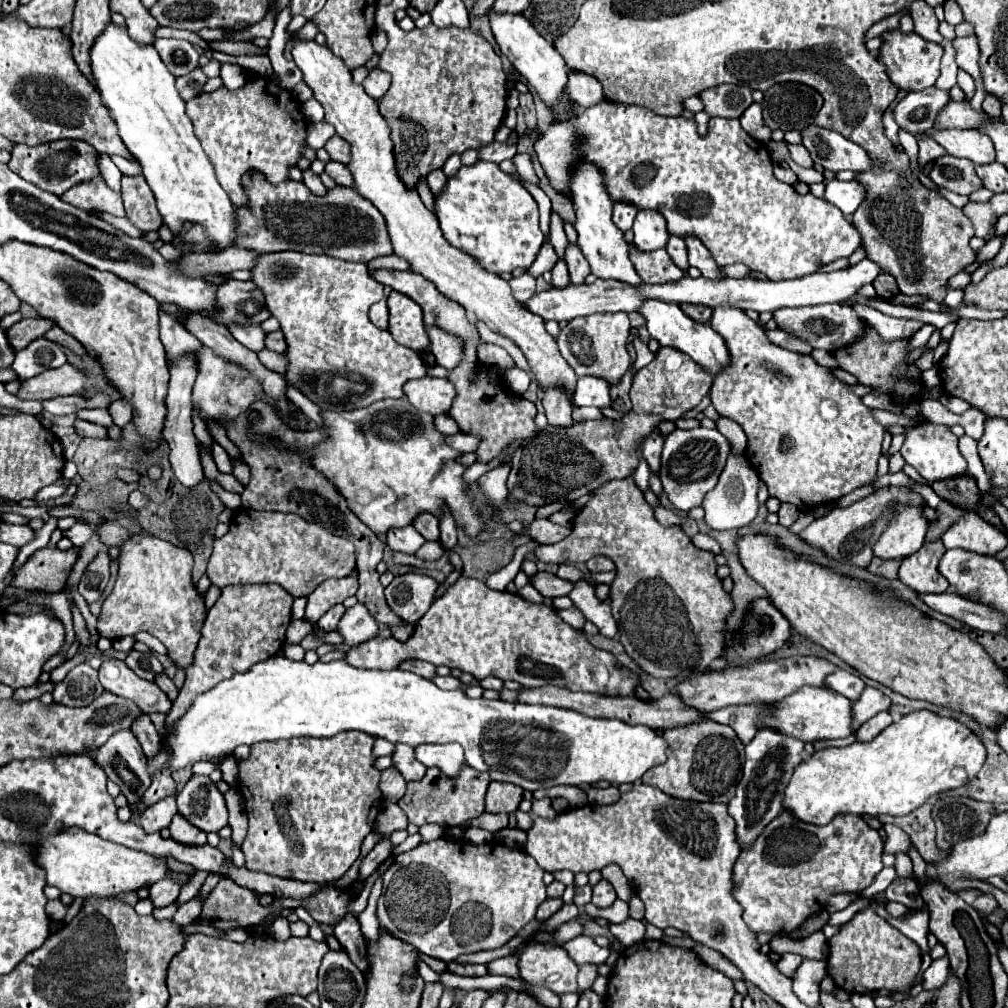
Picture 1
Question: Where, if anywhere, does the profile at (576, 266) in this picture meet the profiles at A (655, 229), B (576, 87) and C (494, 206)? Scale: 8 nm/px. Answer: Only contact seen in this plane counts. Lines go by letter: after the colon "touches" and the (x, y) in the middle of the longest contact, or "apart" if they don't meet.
A: apart
B: apart
C: apart

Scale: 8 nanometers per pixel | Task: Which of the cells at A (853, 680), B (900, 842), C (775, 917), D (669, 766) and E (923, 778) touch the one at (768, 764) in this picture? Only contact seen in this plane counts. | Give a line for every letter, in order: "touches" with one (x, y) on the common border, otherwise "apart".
A: apart
B: apart
C: touches (762, 829)
D: touches (741, 776)
E: touches (788, 783)

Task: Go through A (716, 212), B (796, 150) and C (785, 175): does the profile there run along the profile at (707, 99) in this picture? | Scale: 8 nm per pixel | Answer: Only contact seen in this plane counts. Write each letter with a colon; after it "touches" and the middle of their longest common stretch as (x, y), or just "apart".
A: touches (725, 117)
B: apart
C: apart

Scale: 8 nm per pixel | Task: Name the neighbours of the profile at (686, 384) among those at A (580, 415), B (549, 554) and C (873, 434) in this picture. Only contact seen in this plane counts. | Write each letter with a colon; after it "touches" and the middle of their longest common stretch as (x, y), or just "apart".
A: touches (590, 419)
B: touches (609, 480)
C: touches (712, 384)

